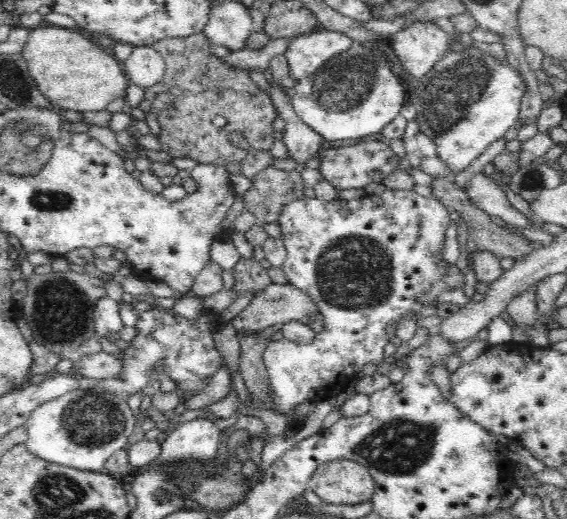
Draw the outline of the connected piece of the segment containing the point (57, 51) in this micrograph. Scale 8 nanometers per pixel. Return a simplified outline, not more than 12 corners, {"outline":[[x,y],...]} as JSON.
{"outline":[[32,28],[21,51],[56,107],[126,98],[123,64],[70,28]]}

